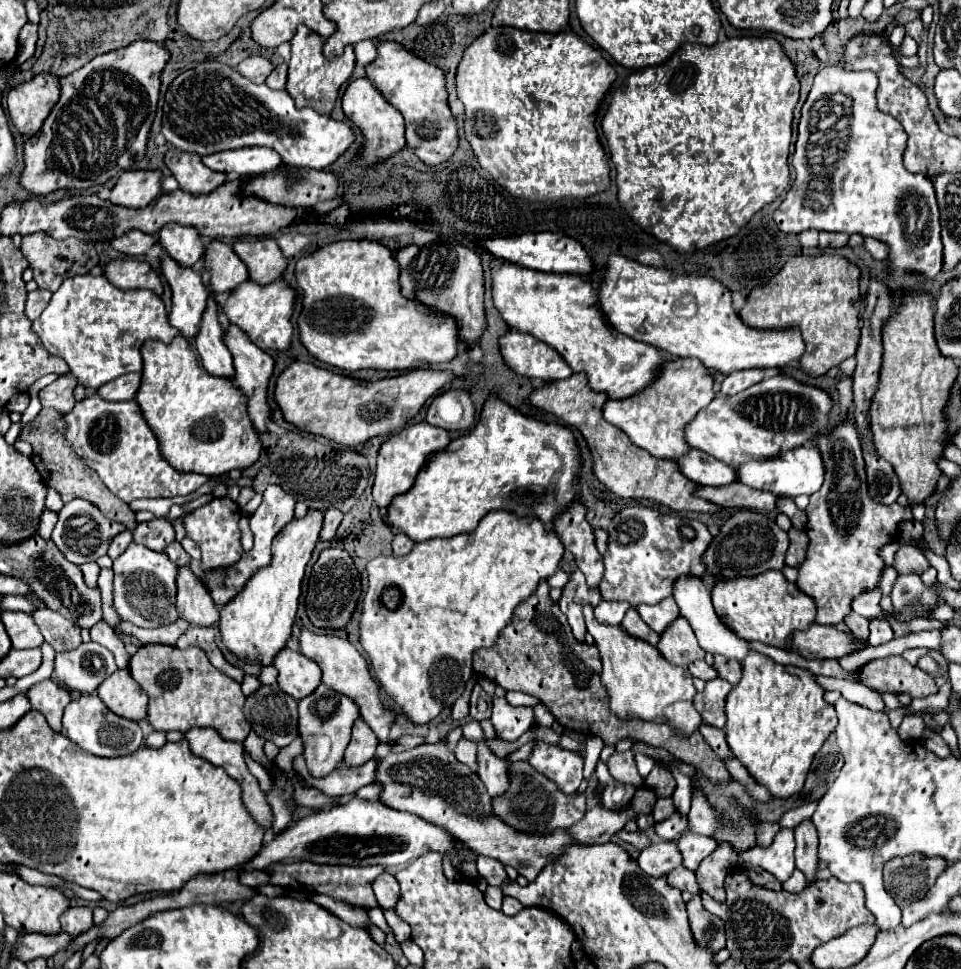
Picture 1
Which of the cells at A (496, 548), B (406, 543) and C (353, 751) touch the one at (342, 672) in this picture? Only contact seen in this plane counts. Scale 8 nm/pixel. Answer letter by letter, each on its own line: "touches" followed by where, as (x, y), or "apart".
A: touches (374, 677)
B: apart
C: touches (370, 727)

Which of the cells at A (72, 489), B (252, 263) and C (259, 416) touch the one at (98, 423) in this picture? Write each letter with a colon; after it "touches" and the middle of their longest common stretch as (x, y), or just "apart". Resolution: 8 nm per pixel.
A: touches (89, 465)
B: apart
C: apart

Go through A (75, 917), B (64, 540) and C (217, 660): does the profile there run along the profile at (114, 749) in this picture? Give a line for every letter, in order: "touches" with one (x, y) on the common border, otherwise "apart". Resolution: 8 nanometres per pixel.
A: apart
B: apart
C: apart

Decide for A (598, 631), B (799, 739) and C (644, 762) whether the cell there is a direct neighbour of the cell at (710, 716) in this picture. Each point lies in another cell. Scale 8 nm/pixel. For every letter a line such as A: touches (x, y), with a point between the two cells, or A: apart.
A: touches (697, 709)
B: touches (724, 707)
C: apart

